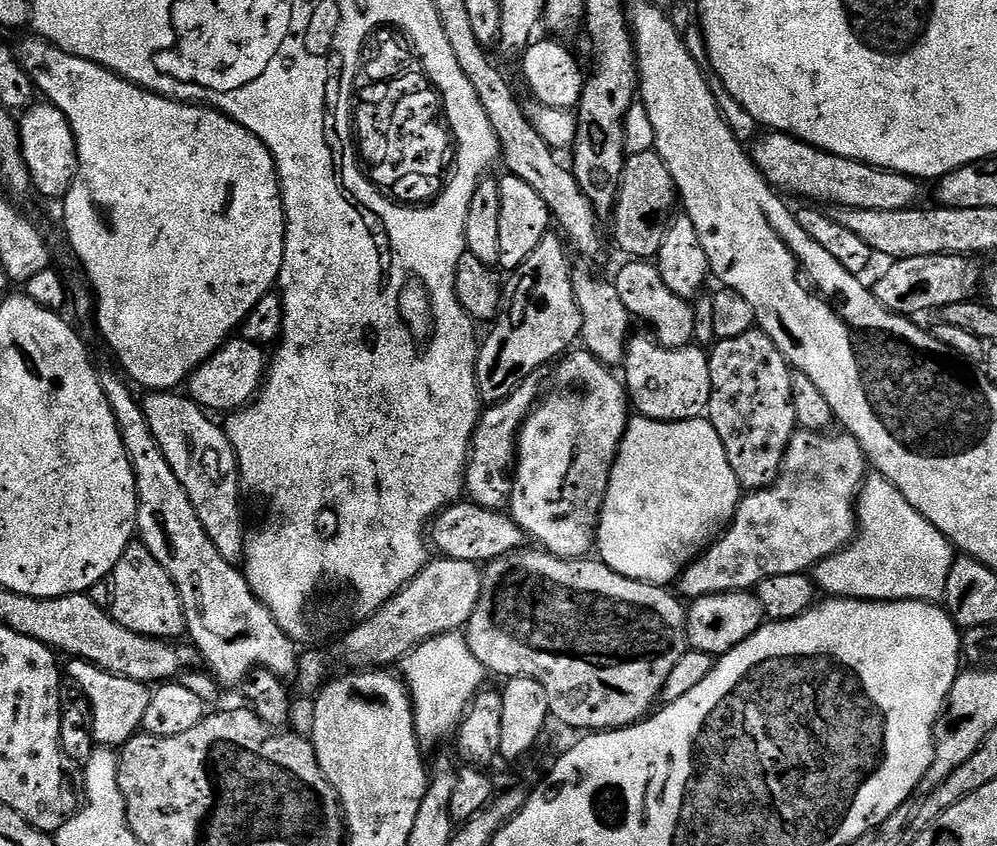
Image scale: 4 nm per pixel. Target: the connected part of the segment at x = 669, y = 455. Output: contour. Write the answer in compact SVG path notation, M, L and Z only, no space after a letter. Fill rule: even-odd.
M633 415L629 419L628 428L624 431L624 437L610 474L606 498L600 511L600 524L596 527L595 551L598 553L599 559L603 560L606 566L610 566L610 570L614 570L626 578L646 580L649 584L661 586L671 585L671 580L673 583L680 573L727 529L732 519L736 517L736 507L740 504L741 499L742 489L734 470L730 470L730 458L726 458L726 446L722 446L722 438L718 438L718 430L714 430L714 426L707 418L671 421L647 420L645 416Z

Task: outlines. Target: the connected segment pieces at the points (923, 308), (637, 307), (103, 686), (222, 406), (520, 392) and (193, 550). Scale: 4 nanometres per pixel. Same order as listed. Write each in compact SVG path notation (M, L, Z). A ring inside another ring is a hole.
M923 256L897 260L887 265L889 268L874 284L876 300L888 312L909 318L916 318L919 312L928 312L931 308L943 310L954 302L966 302L977 295L979 284L981 287L980 263L979 259L967 256Z
M646 260L627 261L628 265L614 277L618 298L626 305L626 310L637 321L645 320L652 327L651 335L663 348L686 348L694 341L695 310L687 300L678 298L674 290L669 290L662 282L662 274L655 263Z
M69 659L66 664L66 676L69 681L84 691L92 711L92 736L97 745L113 750L119 749L138 729L146 718L146 706L150 706L152 692L149 685L134 682L130 678L101 672L89 660Z
M230 338L200 368L196 368L186 381L186 392L192 401L209 413L231 414L247 408L266 379L269 357L265 349L254 342L242 338ZM188 388L188 389L187 389Z
M535 379L525 380L505 400L489 404L481 411L472 435L468 466L464 469L466 496L471 503L495 512L505 511L511 505L520 428L542 392L536 383Z
M101 371L100 381L102 390L106 394L106 400L110 402L110 408L114 410L114 418L118 422L118 430L122 434L122 442L126 446L126 454L130 458L132 469L136 475L136 493L140 499L136 511L138 540L139 543L147 546L150 554L154 554L154 558L166 570L166 574L170 574L170 578L176 583L176 589L182 598L184 617L188 626L187 639L196 645L200 652L200 659L206 665L207 671L221 685L243 685L256 668L265 668L281 678L291 677L295 673L298 663L297 645L291 636L285 634L282 626L278 626L272 611L256 597L254 590L248 584L248 579L244 577L243 571L237 565L226 562L217 547L211 542L186 490L178 482L177 475L171 470L161 447L155 441L154 434L151 433L150 423L141 408L141 401L138 398L136 400L135 394L131 392L133 389L130 387L129 381L119 371L116 372Z

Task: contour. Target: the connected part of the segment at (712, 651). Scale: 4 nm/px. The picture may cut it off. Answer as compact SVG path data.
M752 590L697 596L687 605L686 611L689 649L713 658L724 656L734 650L734 646L742 646L750 634L757 632L766 623L762 602L758 602L755 591Z

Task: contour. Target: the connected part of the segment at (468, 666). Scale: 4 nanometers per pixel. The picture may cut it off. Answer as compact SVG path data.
M449 634L447 636L435 636L425 644L420 644L402 661L402 679L408 686L408 695L412 698L412 707L416 714L416 734L425 745L436 744L453 735L460 726L465 712L468 711L473 700L485 687L484 679L486 673L484 667L470 654L467 639L460 634Z

